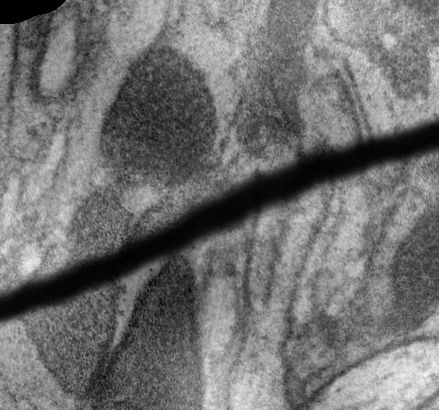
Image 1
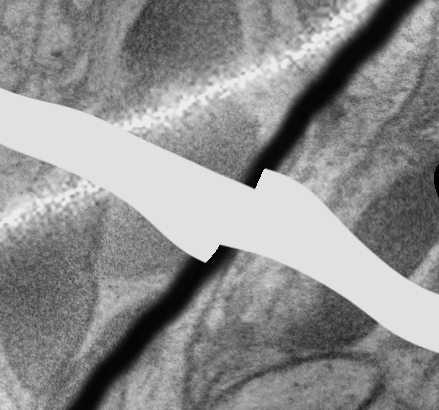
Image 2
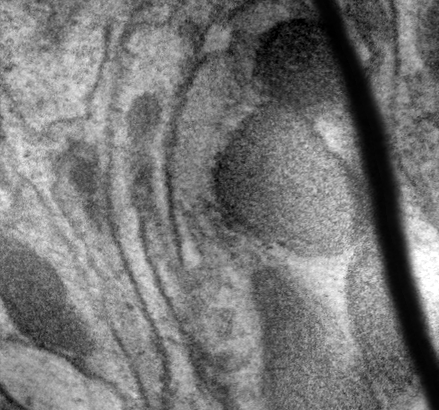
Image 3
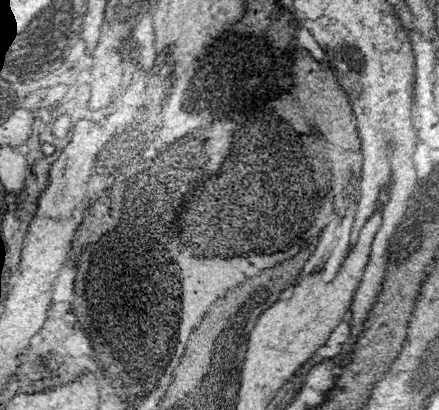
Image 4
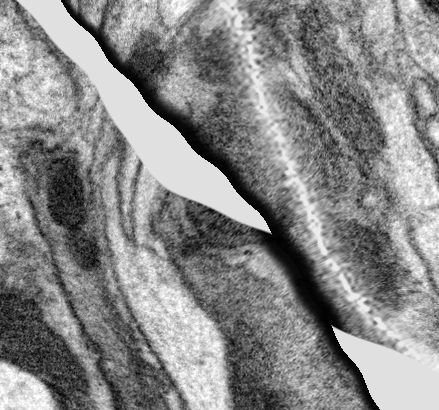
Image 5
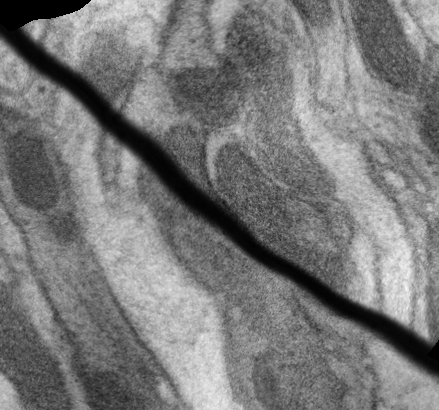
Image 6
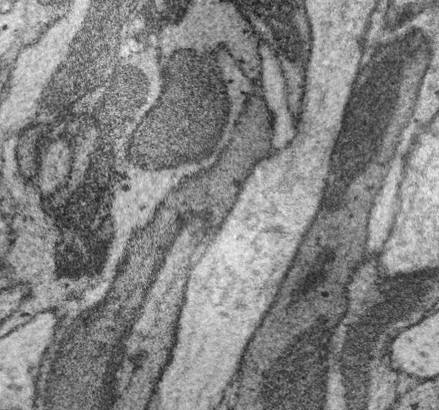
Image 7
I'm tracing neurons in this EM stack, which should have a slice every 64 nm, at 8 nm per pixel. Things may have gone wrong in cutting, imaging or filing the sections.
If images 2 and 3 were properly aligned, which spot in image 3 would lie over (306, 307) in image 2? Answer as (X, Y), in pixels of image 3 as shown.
(69, 307)

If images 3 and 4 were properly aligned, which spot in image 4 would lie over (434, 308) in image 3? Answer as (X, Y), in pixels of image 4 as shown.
(42, 287)

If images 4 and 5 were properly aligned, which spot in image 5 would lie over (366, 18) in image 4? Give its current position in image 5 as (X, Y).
(130, 24)

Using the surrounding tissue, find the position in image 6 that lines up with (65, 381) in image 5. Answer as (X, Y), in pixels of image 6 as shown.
(36, 378)

